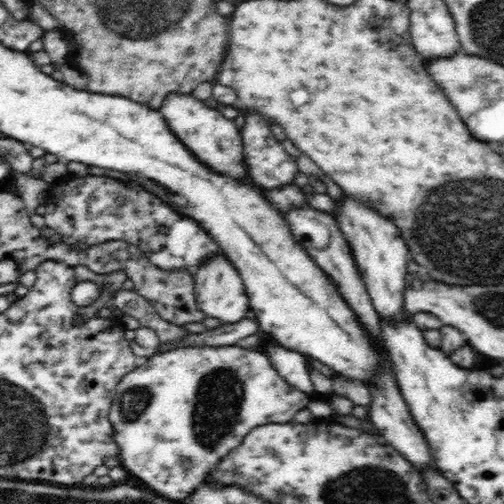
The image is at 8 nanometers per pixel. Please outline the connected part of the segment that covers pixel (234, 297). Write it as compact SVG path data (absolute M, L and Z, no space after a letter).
M222 253L210 254L202 259L202 264L193 274L195 280L195 297L206 317L219 318L221 324L235 323L245 317L249 310L249 298L239 272Z

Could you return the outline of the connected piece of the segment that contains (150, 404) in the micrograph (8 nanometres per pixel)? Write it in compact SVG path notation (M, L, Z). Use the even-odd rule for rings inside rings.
M237 345L177 346L156 352L119 380L108 418L120 446L122 468L166 498L184 498L252 428L270 422L284 424L298 410L307 408L308 402L308 394L290 386L260 349Z

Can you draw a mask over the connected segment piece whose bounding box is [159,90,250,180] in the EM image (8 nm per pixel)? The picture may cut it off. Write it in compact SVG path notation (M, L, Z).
M178 90L165 94L159 111L171 131L201 161L212 164L212 168L224 168L224 172L232 172L232 176L240 176L240 180L250 179L245 174L245 167L241 166L241 134L233 120L224 118L220 111L208 106L193 93L180 93Z

